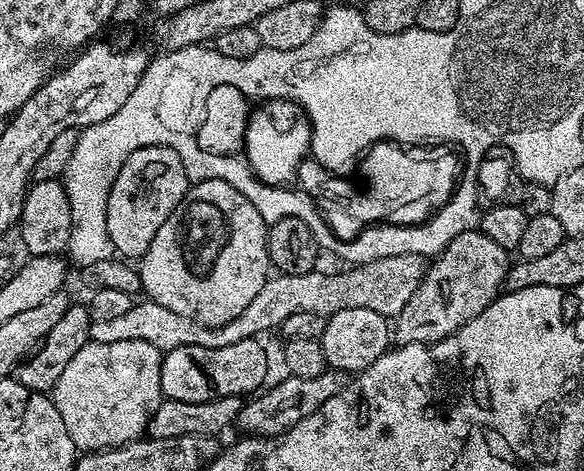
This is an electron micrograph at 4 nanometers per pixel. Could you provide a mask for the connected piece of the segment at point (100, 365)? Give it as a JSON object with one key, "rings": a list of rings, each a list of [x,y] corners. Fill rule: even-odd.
{"rings":[[[141,340],[104,344],[88,342],[77,350],[77,355],[70,360],[69,366],[65,366],[65,371],[61,373],[61,378],[57,378],[49,395],[57,406],[57,414],[61,414],[61,422],[65,422],[65,430],[69,430],[69,438],[73,438],[80,453],[116,448],[138,440],[146,433],[147,423],[165,398],[161,390],[162,361],[163,353],[159,348]]]}

